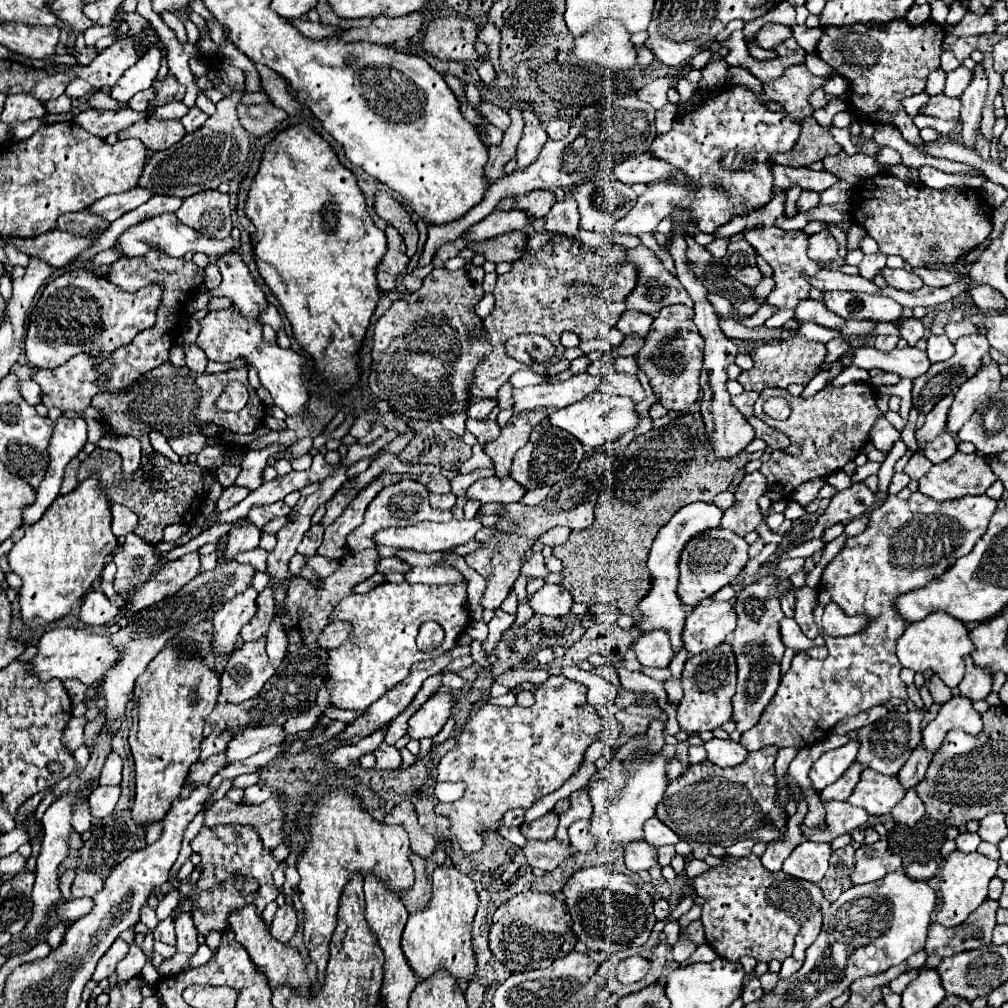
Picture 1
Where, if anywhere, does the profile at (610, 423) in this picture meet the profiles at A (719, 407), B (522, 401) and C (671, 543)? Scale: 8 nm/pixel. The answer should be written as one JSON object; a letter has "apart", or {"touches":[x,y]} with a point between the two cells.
{"A":"apart","B":{"touches":[575,402]},"C":"apart"}

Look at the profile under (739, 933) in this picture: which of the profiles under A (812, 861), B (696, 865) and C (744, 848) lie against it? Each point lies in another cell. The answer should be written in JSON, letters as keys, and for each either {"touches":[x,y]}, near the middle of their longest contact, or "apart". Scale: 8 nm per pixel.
{"A":{"touches":[798,878]},"B":{"touches":[702,873]},"C":{"touches":[738,857]}}

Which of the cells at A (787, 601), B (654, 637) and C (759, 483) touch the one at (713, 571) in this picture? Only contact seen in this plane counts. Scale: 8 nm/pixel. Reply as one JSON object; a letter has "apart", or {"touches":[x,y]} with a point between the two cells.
{"A":"apart","B":"apart","C":{"touches":[732,530]}}

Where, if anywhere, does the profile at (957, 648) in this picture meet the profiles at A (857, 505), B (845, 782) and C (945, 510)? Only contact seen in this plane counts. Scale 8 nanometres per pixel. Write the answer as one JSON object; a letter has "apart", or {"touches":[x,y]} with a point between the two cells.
{"A":"apart","B":"apart","C":{"touches":[895,646]}}

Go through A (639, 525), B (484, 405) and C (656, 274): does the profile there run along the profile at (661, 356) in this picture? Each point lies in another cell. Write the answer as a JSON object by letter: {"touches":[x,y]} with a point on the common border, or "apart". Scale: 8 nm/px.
{"A":{"touches":[678,411]},"B":"apart","C":{"touches":[673,304]}}

